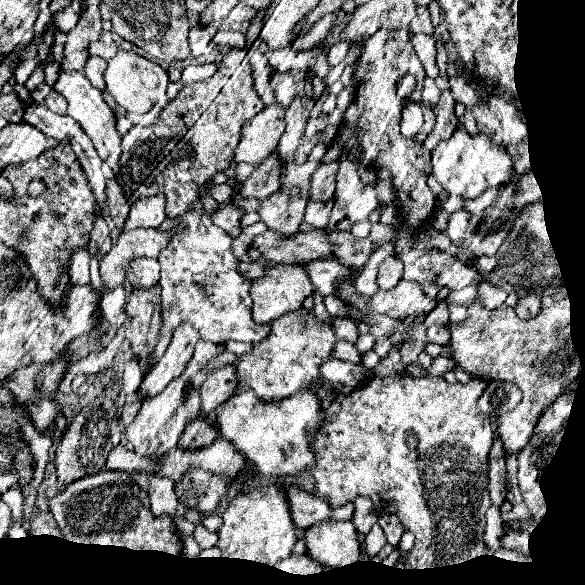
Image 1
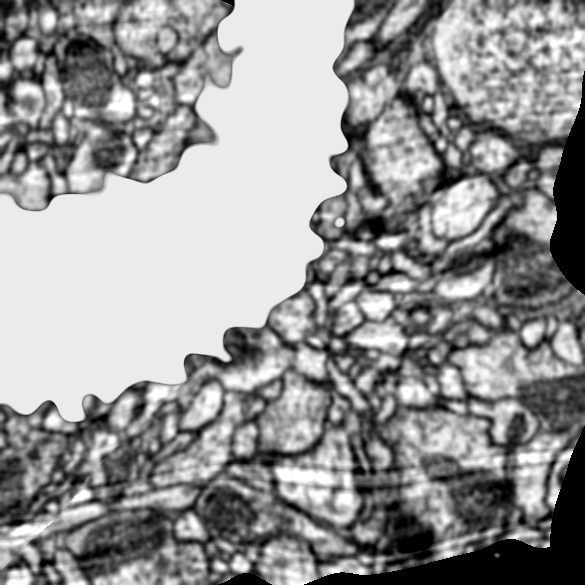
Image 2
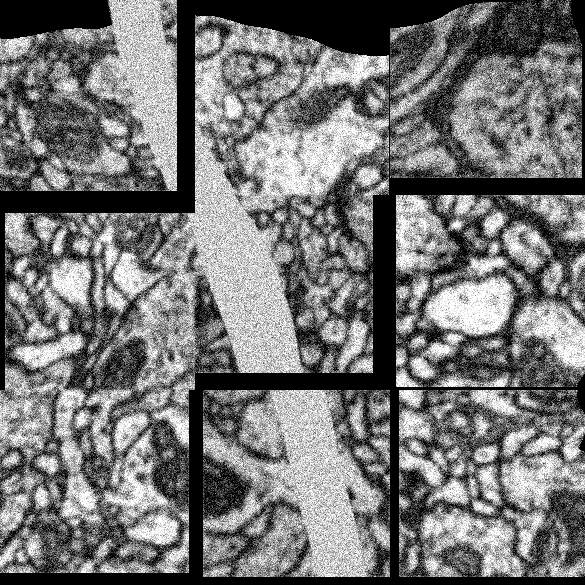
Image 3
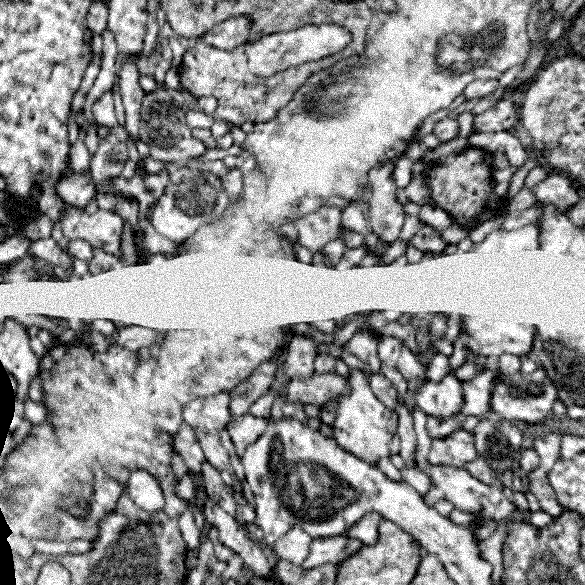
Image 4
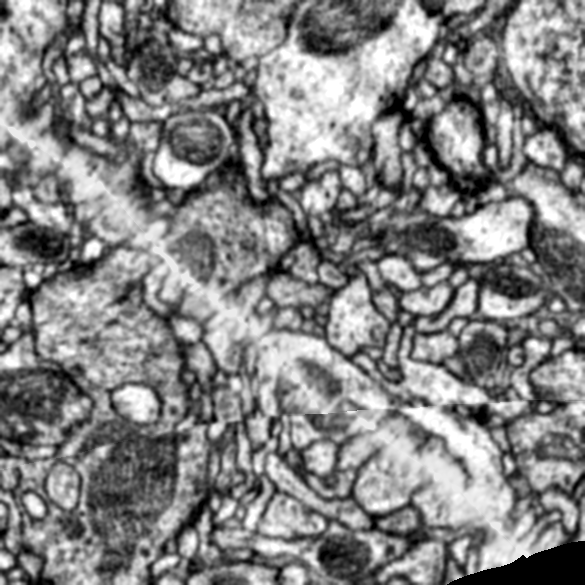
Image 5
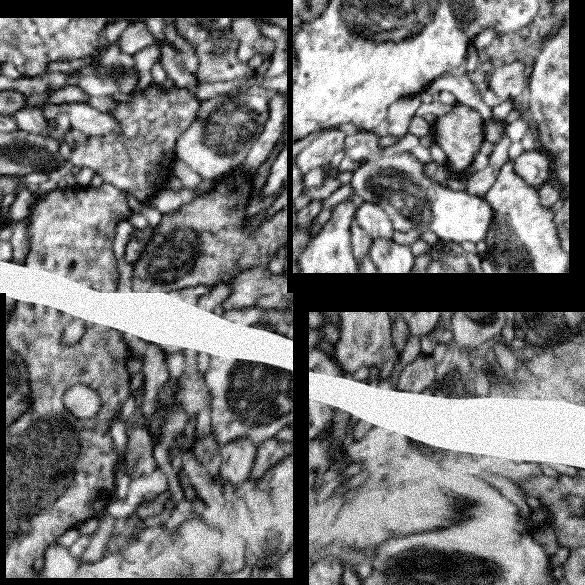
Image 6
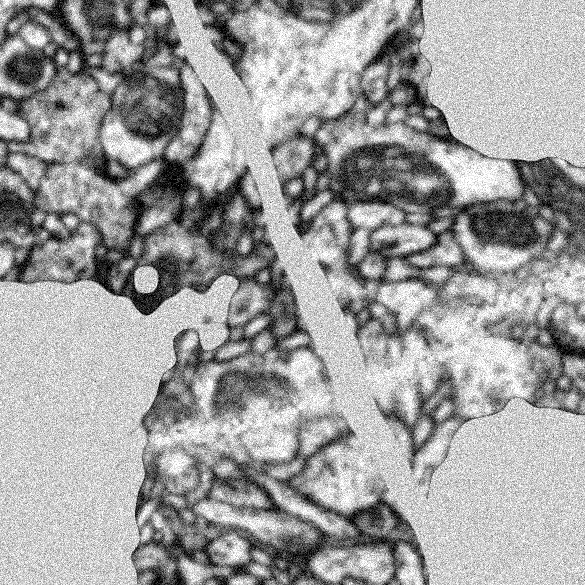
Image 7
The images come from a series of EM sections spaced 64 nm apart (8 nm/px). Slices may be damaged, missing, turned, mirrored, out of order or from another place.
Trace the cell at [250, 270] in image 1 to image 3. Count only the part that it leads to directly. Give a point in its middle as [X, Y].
[230, 427]

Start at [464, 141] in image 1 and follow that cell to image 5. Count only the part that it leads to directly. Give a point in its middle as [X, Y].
[498, 229]

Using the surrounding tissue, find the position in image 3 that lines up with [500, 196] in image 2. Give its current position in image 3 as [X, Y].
[534, 310]

